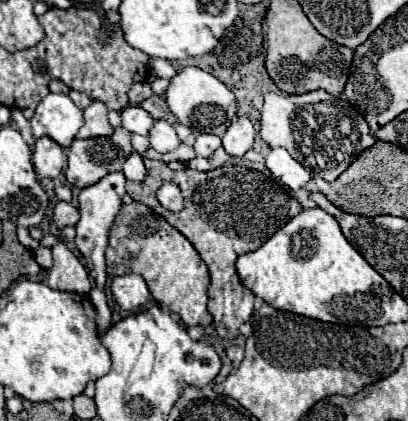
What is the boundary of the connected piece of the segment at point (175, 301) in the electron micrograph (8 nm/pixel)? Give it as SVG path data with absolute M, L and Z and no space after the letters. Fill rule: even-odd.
M136 201L132 205L122 205L110 229L106 267L110 277L126 273L142 275L150 287L154 301L160 307L166 307L168 311L176 313L186 327L208 327L212 323L212 315L206 309L206 291L210 285L206 263L200 259L192 243L150 207Z

